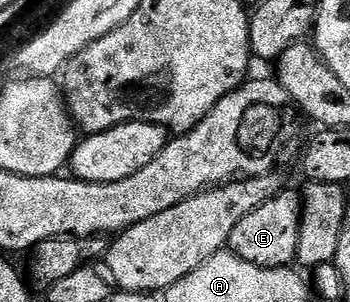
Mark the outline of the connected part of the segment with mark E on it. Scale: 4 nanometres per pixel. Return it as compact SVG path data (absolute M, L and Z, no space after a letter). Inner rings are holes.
M283 188L268 204L260 204L256 212L248 212L236 228L232 228L228 246L236 256L260 268L281 270L289 267L298 257L300 228L302 227L302 199L297 189Z

